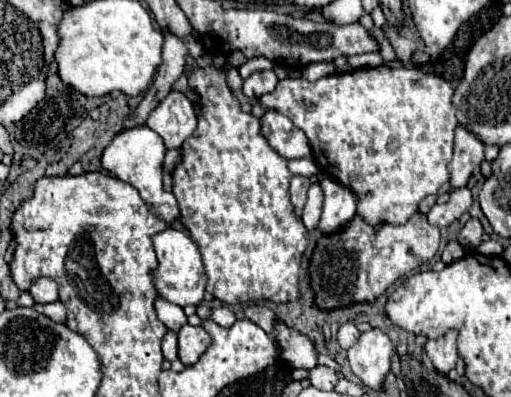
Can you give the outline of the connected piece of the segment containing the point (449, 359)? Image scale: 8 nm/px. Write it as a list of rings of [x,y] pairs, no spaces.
[[[451,329],[447,331],[443,337],[439,339],[431,339],[427,341],[425,345],[425,351],[433,363],[433,367],[439,371],[439,373],[449,373],[457,359],[459,359],[459,353],[457,353],[457,331]]]

